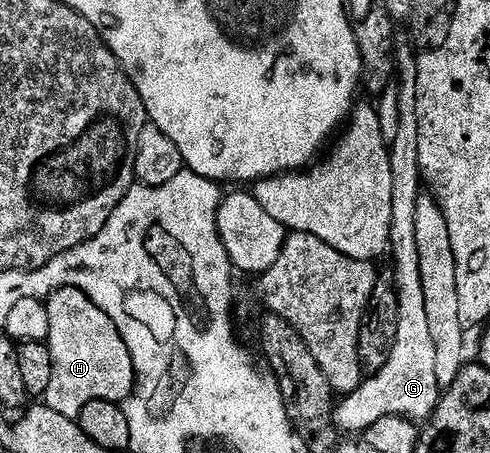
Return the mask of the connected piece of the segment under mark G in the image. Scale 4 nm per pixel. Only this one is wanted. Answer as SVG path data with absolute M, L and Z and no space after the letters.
M400 45L397 50L397 89L400 98L400 123L397 136L389 143L391 167L393 168L393 220L391 221L391 244L389 258L392 258L395 271L395 291L397 292L397 340L385 368L364 377L359 385L350 391L347 399L340 401L335 408L333 419L340 431L358 430L364 432L371 424L382 417L401 417L410 420L430 418L441 397L441 387L437 384L437 351L433 349L433 336L429 333L429 319L425 313L425 292L421 285L421 259L417 253L417 200L424 187L423 169L417 152L417 64L419 59L410 45Z

